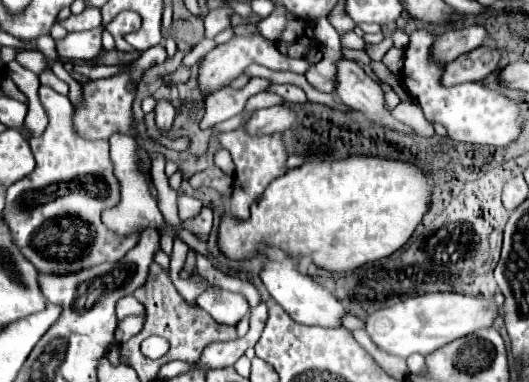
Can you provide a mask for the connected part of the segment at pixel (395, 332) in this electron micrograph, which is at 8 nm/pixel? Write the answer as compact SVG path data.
M496 292L492 298L474 298L466 294L422 294L404 298L390 308L382 308L366 320L366 330L376 346L382 350L408 358L412 352L428 356L430 352L450 344L452 340L464 338L466 334L474 334L482 328L490 328L498 314L502 312L504 296Z

